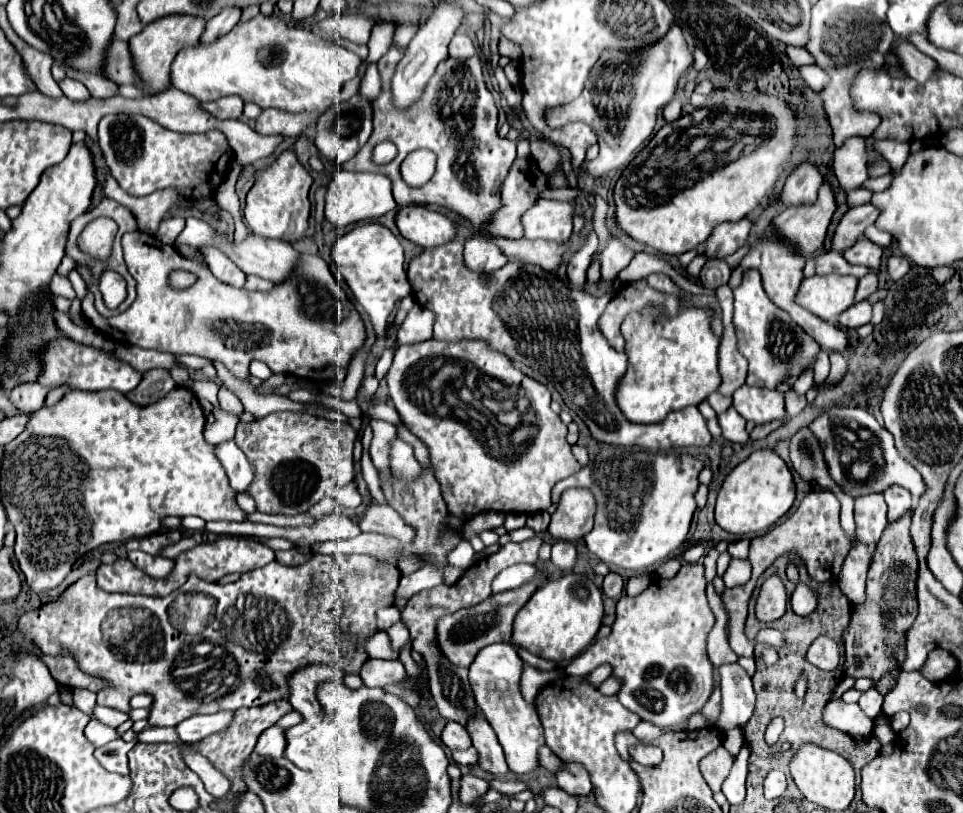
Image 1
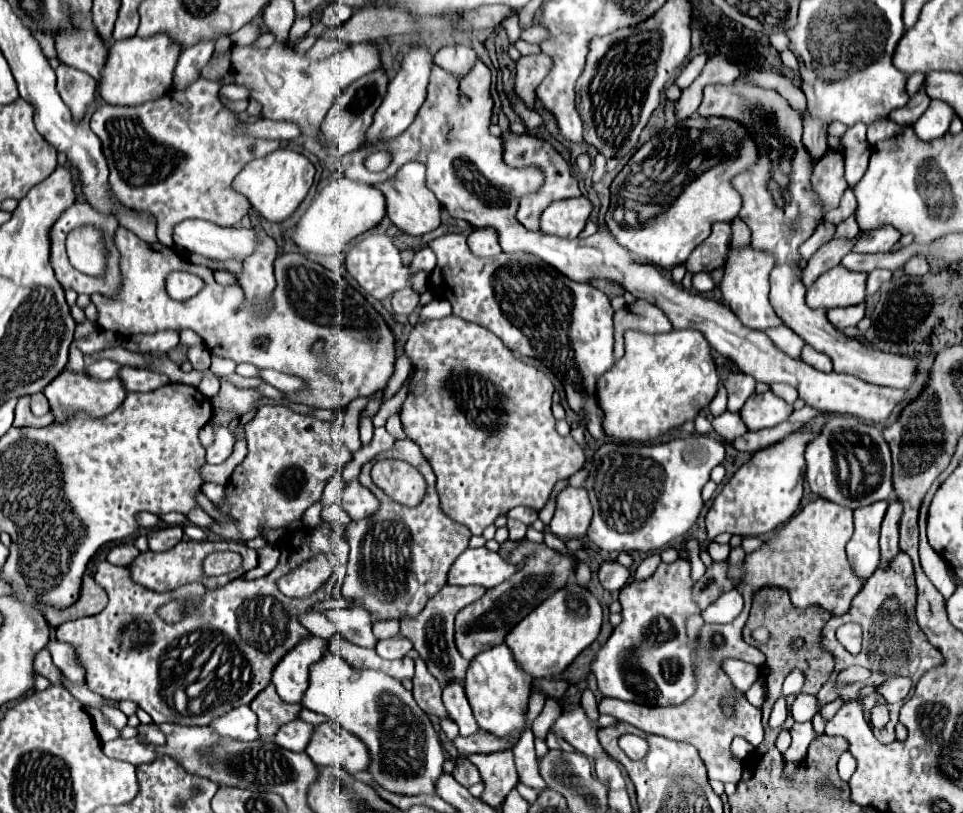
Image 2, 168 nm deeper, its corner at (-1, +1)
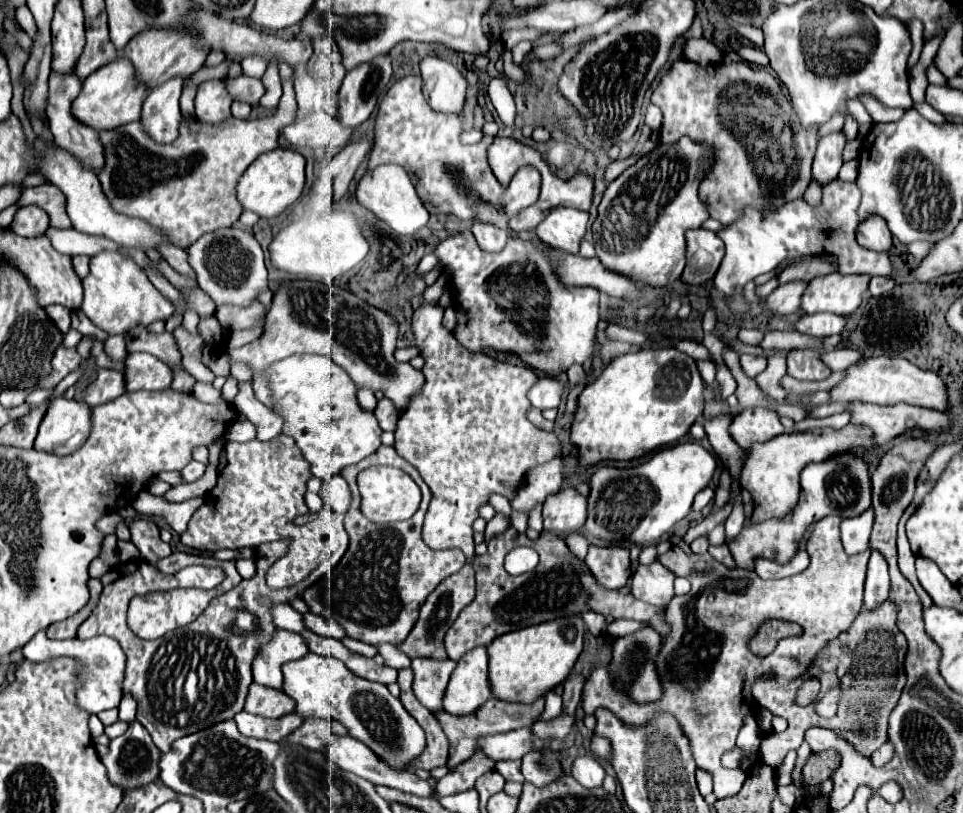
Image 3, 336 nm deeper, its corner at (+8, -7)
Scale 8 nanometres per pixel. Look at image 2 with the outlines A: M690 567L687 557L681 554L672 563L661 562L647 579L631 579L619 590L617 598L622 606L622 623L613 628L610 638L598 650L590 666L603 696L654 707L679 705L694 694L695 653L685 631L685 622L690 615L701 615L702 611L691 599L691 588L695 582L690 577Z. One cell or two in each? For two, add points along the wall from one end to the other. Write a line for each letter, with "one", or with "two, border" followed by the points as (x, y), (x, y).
A: one

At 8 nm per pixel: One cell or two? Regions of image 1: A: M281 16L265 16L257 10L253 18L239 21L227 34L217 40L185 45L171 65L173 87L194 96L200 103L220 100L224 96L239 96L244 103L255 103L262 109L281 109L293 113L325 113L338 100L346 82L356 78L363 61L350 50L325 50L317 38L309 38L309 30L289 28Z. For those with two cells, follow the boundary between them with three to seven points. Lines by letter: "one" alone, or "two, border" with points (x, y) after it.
A: one

